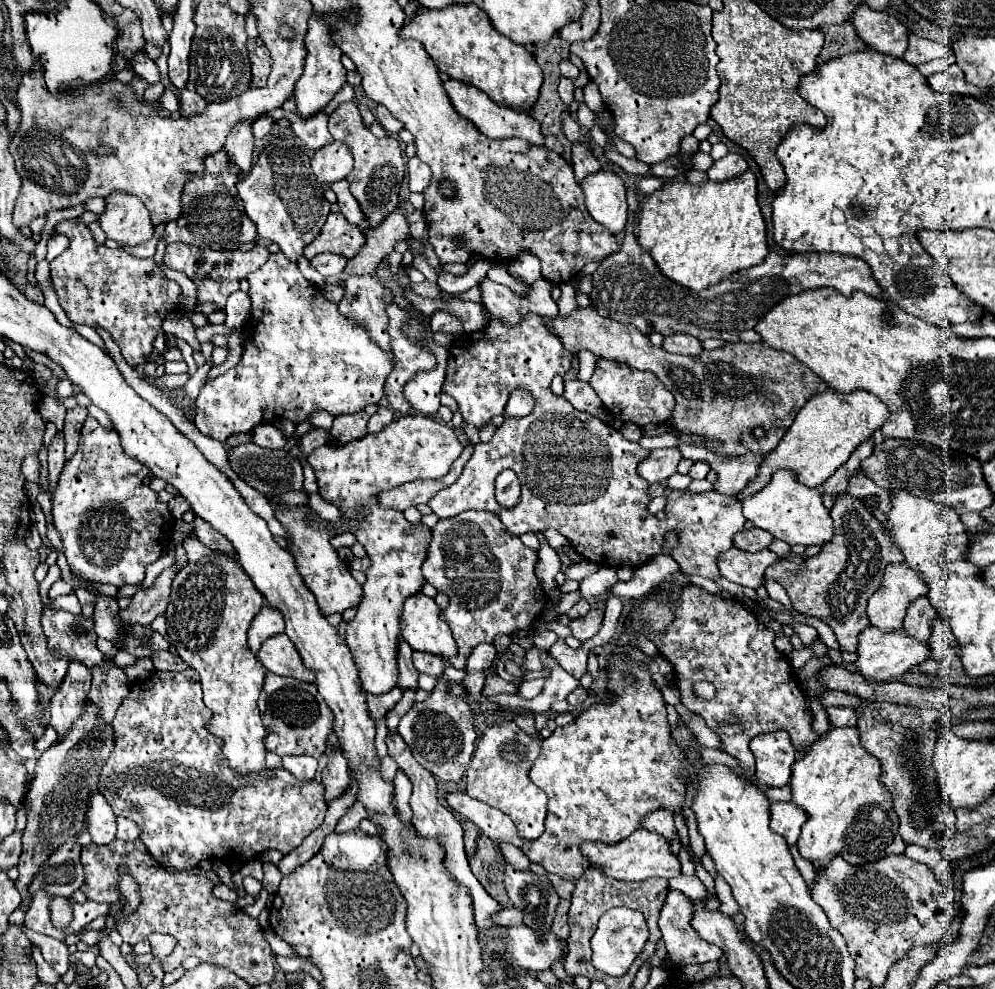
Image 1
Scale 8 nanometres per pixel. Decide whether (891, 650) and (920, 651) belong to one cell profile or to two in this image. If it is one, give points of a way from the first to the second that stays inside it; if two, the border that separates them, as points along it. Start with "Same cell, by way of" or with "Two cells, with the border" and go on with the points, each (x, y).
Same cell, by way of (906, 653)

